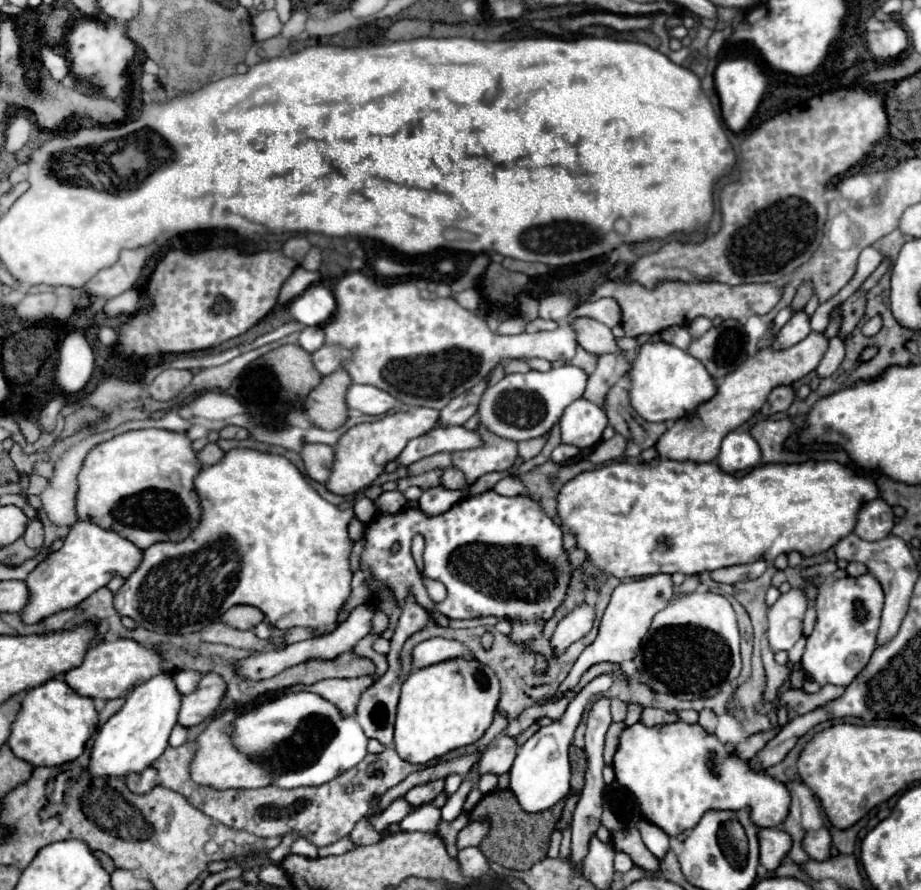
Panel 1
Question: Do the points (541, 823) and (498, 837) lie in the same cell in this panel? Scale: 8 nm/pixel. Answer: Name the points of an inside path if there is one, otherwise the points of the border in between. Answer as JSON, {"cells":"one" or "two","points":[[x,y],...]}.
{"cells":"one","points":[[525,825]]}

